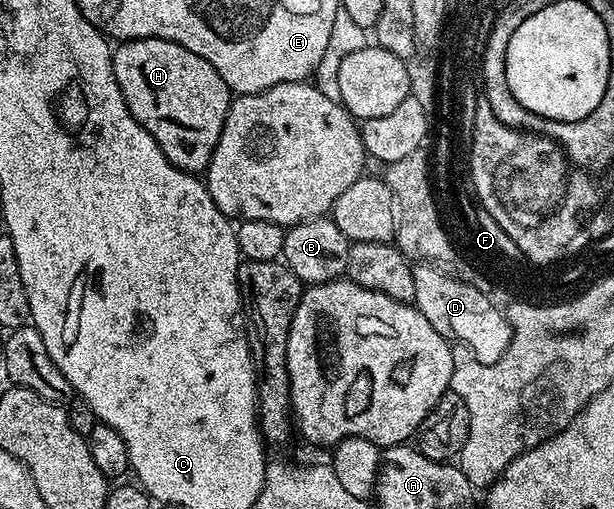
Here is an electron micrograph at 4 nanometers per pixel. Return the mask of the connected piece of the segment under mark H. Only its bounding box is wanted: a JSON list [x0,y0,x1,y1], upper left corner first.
[113,39,232,172]

